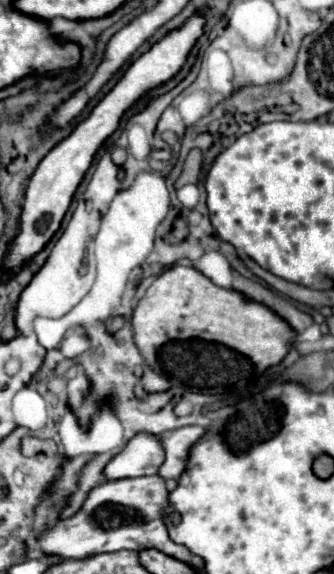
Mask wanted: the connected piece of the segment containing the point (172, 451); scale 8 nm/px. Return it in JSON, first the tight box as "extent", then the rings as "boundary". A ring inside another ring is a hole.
{"extent":[158,426,208,478],"boundary":[[[184,426],[178,430],[168,430],[162,434],[162,444],[166,450],[166,460],[160,466],[158,474],[162,478],[178,478],[186,464],[188,464],[188,456],[190,456],[190,448],[206,434],[208,428],[204,426]]]}

